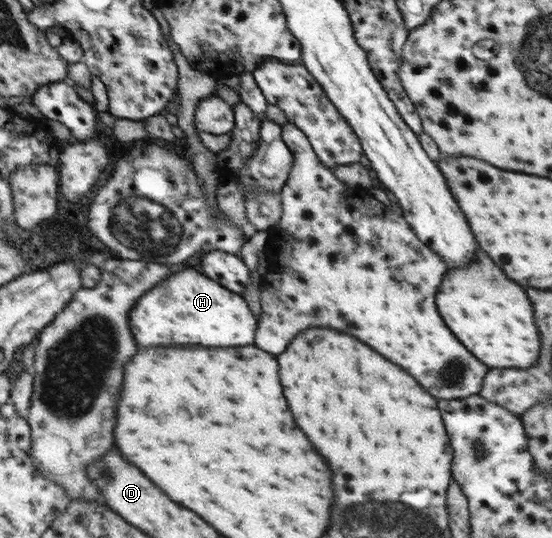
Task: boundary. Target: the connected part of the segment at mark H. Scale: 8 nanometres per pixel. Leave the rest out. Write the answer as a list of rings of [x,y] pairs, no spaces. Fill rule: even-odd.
[[[190,268],[171,275],[166,285],[158,285],[156,289],[152,289],[132,313],[132,327],[140,345],[240,347],[255,343],[254,331],[258,329],[258,321],[250,313],[241,294],[224,289],[222,285]]]

